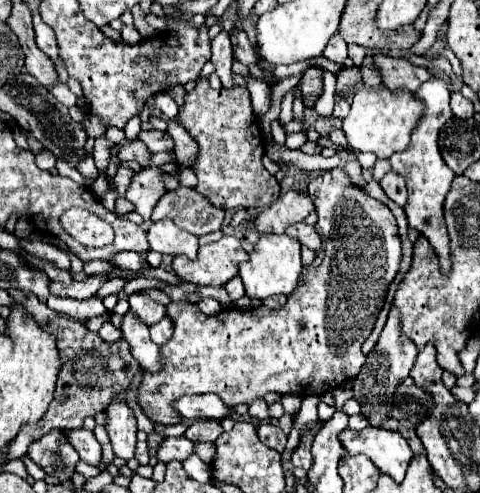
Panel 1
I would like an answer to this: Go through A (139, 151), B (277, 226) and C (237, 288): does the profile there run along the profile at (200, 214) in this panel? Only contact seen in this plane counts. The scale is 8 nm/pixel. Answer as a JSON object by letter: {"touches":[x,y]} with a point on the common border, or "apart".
{"A":"apart","B":"apart","C":"apart"}

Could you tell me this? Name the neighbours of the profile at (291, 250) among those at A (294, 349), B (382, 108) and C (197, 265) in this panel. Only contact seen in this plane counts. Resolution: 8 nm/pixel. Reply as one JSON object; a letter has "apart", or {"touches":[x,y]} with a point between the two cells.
{"A":{"touches":[298,282]},"B":"apart","C":{"touches":[242,262]}}

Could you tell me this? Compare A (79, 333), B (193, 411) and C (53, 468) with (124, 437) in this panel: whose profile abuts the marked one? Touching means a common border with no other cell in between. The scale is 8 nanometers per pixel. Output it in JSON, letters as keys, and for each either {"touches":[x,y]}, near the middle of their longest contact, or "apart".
{"A":{"touches":[111,401]},"B":"apart","C":"apart"}

